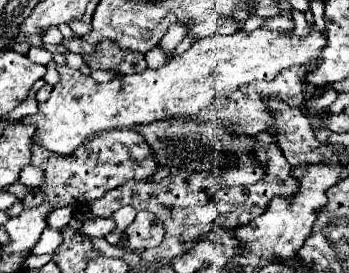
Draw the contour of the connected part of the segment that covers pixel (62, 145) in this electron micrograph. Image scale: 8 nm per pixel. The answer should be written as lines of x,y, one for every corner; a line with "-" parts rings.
314,24
310,28
312,32
304,40
300,40
294,32
268,32
262,28
254,30
252,34
238,30
230,36
208,36
198,40
184,54
168,60
158,70
144,70
140,74
104,84
82,74
80,70
58,68
60,82
54,86
52,96
38,106
34,116
26,116
22,122
36,126
34,142
40,148
68,156
104,130
134,128
170,118
188,118
198,114
202,108
202,70
234,70
230,74
218,74
216,78
218,92
224,92
224,96
232,94
242,84
254,80
272,80
282,68
312,64
316,60
326,36
322,36

